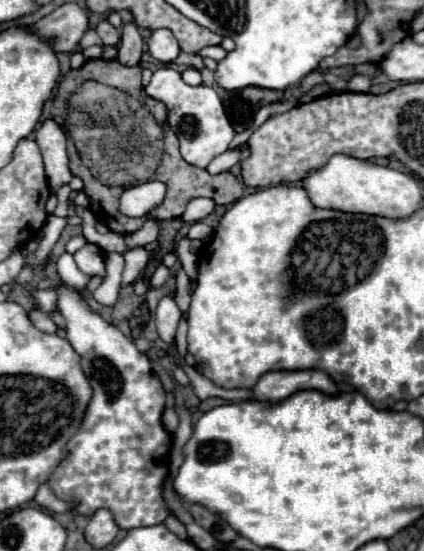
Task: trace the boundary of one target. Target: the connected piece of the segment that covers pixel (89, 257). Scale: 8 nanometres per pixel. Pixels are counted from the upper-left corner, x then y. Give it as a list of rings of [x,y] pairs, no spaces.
[[[86,244],[76,252],[76,264],[82,272],[106,272],[104,250],[96,244]]]

